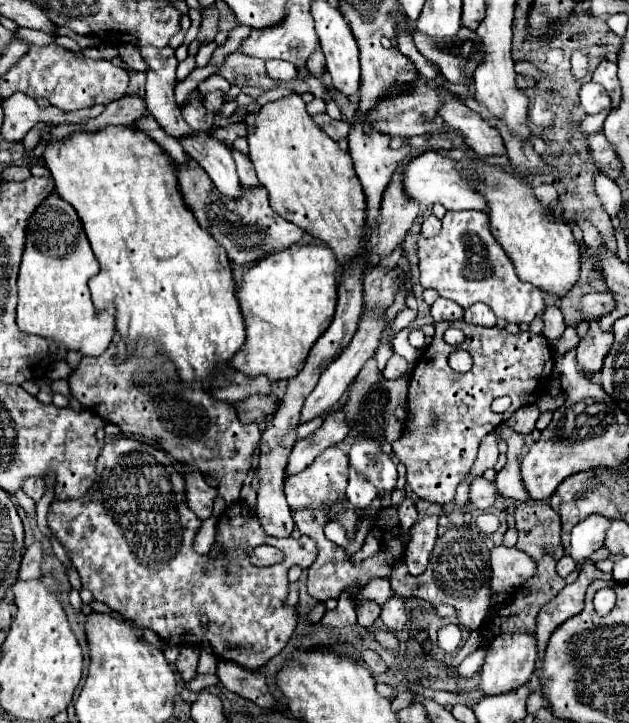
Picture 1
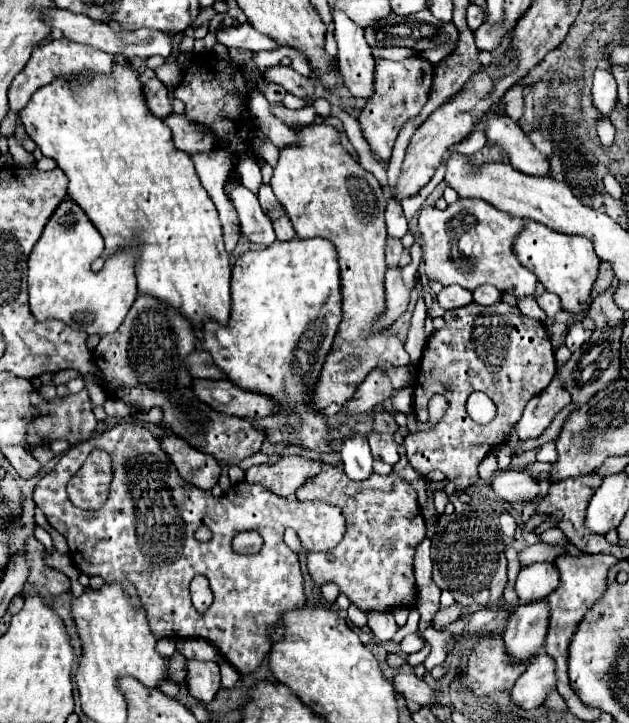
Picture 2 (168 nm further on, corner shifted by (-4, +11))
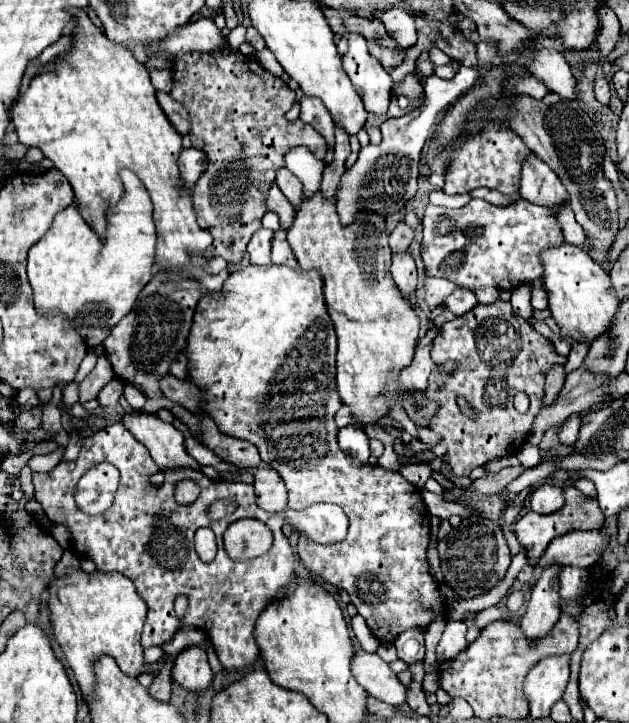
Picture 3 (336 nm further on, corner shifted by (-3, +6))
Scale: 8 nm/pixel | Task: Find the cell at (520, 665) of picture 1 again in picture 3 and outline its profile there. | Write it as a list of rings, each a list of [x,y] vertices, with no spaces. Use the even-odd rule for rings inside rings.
[[[547,565],[537,585],[533,587],[525,615],[521,617],[521,631],[529,639],[545,637],[561,615],[559,597],[559,569],[561,565]]]

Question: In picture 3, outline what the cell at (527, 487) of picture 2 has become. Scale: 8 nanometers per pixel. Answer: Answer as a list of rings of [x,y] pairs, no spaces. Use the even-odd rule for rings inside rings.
[[[543,483],[537,485],[535,491],[531,493],[531,507],[535,513],[541,515],[551,515],[555,511],[559,511],[563,507],[563,487],[559,485],[551,485],[551,483]]]

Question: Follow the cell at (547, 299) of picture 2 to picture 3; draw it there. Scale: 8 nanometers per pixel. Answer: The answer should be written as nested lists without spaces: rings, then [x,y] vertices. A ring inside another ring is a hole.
[[[543,287],[531,291],[531,305],[533,309],[547,309],[547,291]]]

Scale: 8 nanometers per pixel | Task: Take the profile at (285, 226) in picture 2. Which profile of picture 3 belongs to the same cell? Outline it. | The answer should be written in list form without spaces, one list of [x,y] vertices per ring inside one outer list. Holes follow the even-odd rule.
[[[277,231],[275,239],[271,241],[271,255],[273,255],[273,263],[275,265],[287,265],[287,267],[299,269],[297,259],[295,259],[295,255],[293,255],[283,231]]]

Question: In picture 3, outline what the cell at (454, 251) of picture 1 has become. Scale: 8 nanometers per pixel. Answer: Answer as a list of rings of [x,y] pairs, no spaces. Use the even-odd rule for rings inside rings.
[[[471,199],[461,209],[427,205],[421,259],[427,275],[451,279],[463,289],[489,285],[511,291],[539,279],[543,275],[541,253],[547,247],[559,247],[563,243],[561,227],[547,207],[537,207],[525,199],[509,207],[495,207],[483,199]]]

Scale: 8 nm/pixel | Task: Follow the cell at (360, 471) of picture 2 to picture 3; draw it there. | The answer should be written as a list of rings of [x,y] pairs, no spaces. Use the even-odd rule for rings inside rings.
[[[359,423],[339,429],[339,445],[341,445],[341,449],[345,449],[345,453],[349,453],[351,457],[355,457],[363,463],[369,459],[369,437],[367,437],[363,425],[359,425]]]

